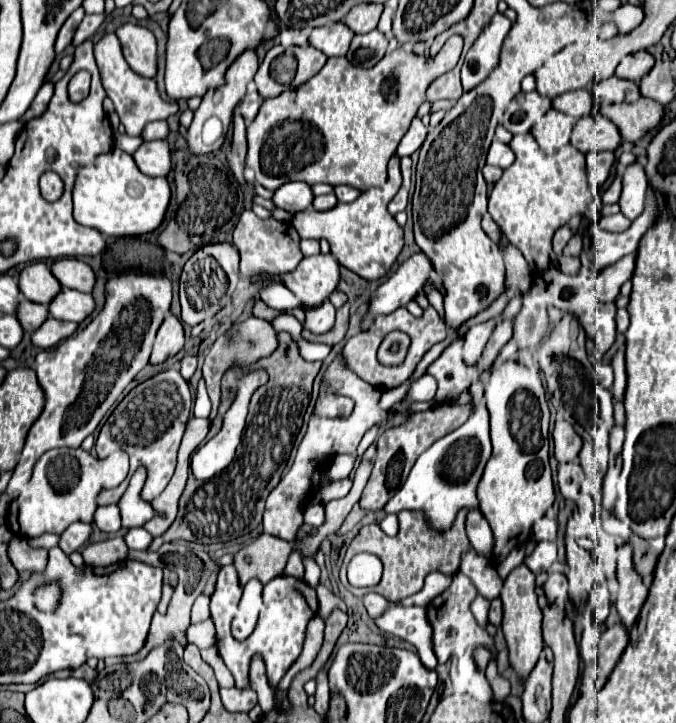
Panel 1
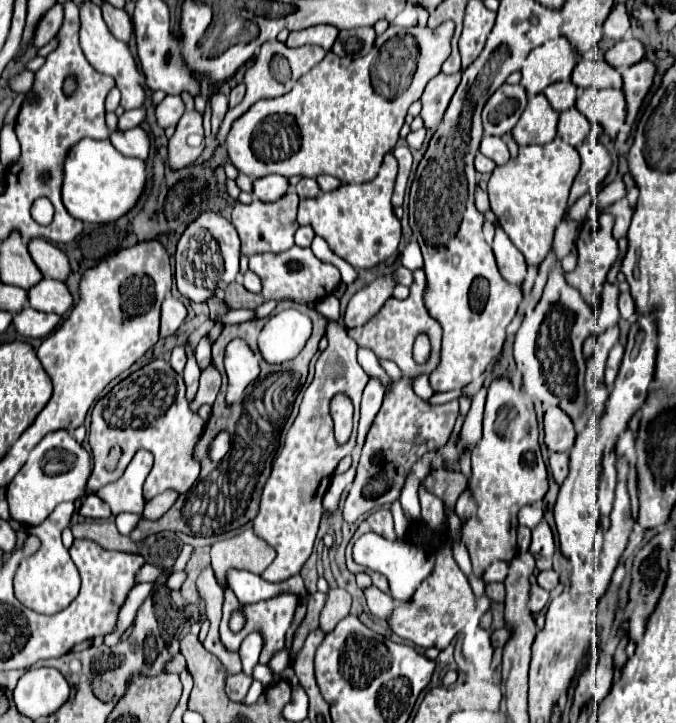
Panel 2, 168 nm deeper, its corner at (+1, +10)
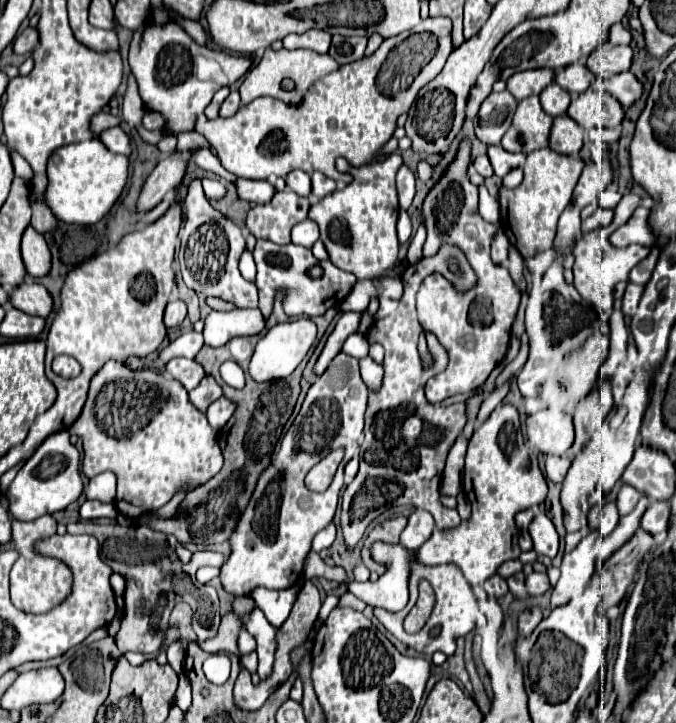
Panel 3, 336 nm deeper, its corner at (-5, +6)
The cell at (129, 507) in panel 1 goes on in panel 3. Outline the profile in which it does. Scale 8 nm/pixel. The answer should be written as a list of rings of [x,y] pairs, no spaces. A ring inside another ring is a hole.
[[[110,472],[94,476],[86,486],[86,500],[114,502],[114,496],[116,496],[116,478]]]

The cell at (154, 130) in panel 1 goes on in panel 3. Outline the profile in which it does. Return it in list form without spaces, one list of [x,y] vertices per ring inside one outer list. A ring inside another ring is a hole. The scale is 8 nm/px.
[[[98,112],[94,114],[92,122],[90,122],[90,130],[94,130],[94,134],[100,134],[100,130],[106,130],[110,126],[118,126],[118,118],[106,112]]]

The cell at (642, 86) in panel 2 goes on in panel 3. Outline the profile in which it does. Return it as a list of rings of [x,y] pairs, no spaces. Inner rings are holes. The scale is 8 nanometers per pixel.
[[[622,72],[622,74],[608,76],[608,78],[596,78],[594,88],[618,98],[618,102],[624,108],[632,106],[642,96],[642,84],[636,80],[632,72]]]

